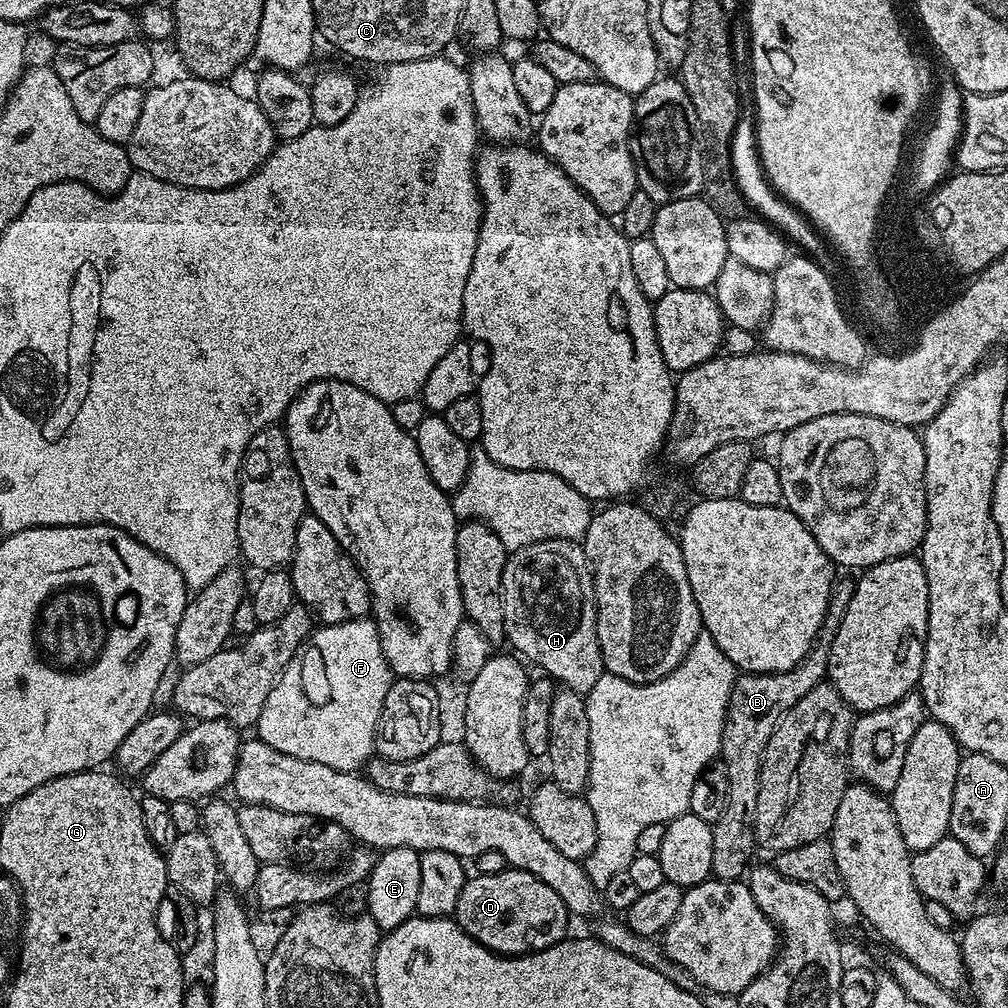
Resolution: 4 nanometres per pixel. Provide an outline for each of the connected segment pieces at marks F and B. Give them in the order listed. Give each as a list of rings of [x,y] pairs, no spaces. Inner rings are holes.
[[[361,618],[343,620],[341,624],[324,624],[313,631],[296,657],[284,667],[284,673],[270,690],[270,698],[266,698],[266,706],[262,706],[254,732],[260,735],[261,745],[269,744],[282,754],[306,762],[322,763],[334,770],[355,773],[373,759],[382,702],[386,702],[393,679],[394,673],[382,650],[375,619]]]
[[[816,646],[802,663],[788,672],[777,672],[770,676],[744,674],[732,685],[728,719],[724,722],[719,754],[719,759],[726,766],[726,775],[730,777],[730,794],[728,804],[712,825],[714,834],[712,876],[715,879],[736,882],[749,871],[753,863],[752,851],[755,850],[756,843],[758,844],[756,807],[764,747],[770,734],[774,734],[777,722],[802,698],[806,698],[806,694],[810,694],[810,690],[814,690],[816,684],[825,679],[827,662],[827,651],[823,647],[820,649],[820,646]]]

